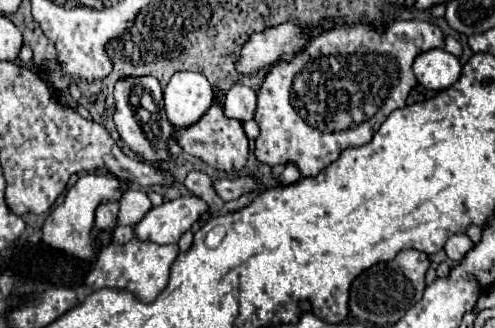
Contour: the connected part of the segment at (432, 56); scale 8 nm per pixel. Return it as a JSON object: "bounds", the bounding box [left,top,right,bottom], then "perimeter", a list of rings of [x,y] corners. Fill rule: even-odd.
{"bounds":[413,48,461,90],"perimeter":[[[433,48],[415,58],[413,72],[421,86],[429,90],[445,90],[459,80],[461,64],[443,48]]]}

